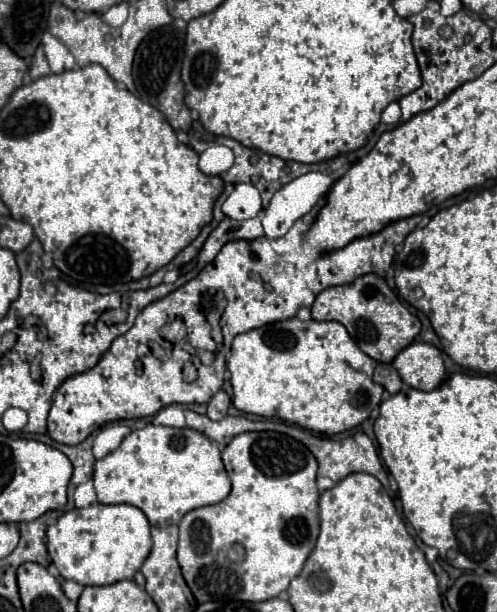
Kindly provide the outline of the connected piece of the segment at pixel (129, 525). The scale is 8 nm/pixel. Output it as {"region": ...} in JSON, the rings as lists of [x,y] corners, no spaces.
{"region":[[[93,503],[85,509],[71,509],[63,513],[55,525],[47,527],[47,551],[63,579],[75,581],[79,585],[111,585],[123,579],[133,579],[133,575],[141,569],[153,545],[149,531],[151,525],[141,509],[133,505]]]}

